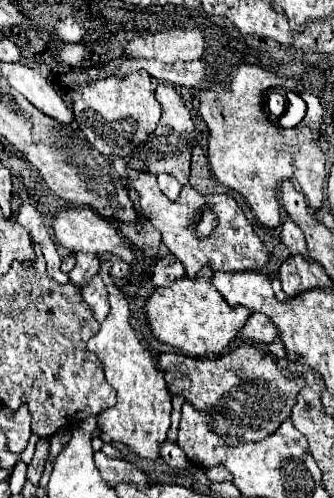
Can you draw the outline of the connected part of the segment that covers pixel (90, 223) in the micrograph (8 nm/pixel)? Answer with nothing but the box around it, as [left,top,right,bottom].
[53,208,141,262]

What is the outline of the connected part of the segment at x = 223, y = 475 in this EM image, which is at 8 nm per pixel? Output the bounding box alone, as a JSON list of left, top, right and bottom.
[205,466,233,482]

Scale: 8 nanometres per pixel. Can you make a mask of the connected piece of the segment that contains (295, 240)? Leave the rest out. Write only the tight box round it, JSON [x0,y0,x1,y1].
[279,220,307,258]

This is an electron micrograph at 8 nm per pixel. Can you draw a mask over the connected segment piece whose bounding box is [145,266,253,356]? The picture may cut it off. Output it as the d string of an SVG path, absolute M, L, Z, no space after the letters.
M209 266L201 268L197 278L181 278L173 282L169 288L157 288L147 304L147 320L159 342L175 346L189 356L207 356L217 354L229 346L231 340L237 338L239 330L245 326L251 310L243 310L241 306L229 306L227 300L211 286L213 270Z

